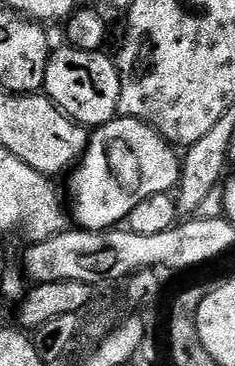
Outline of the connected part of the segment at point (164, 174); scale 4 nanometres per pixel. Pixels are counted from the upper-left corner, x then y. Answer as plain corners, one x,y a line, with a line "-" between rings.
115,117
106,125
100,125
97,129
90,133
90,143
83,153
81,161
78,162
76,168
69,174
70,177
70,197
74,200
74,213
72,209
72,217
76,220
79,229
101,229
103,231
121,226
125,222
126,216
132,211
132,207
136,207
136,203
141,203
143,199
148,199
148,195
160,195
161,193
170,193
177,186
180,175
182,174
182,163
180,153
175,146
169,141
165,141
163,137
157,133
151,125
146,125
142,121
137,121
131,117

